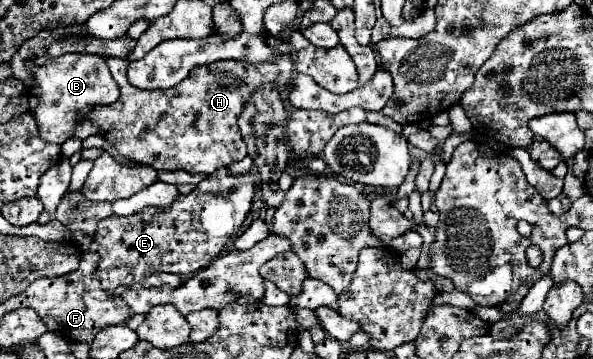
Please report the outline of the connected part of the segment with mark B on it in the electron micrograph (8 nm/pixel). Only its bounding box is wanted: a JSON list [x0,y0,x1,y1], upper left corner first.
[26,53,120,145]

